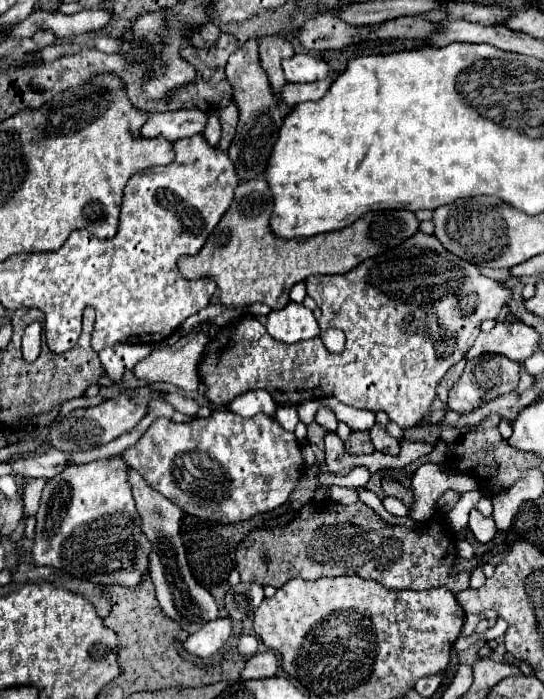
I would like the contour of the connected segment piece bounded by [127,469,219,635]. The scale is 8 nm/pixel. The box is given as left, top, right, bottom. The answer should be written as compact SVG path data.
M129 469L127 481L133 489L133 499L137 503L139 515L141 515L143 531L145 531L147 539L151 539L151 543L153 543L149 567L151 567L151 581L153 581L155 591L157 591L159 607L169 619L177 621L183 631L187 631L189 635L197 633L205 623L217 619L219 607L217 607L215 599L211 597L211 593L207 589L203 589L193 579L191 569L187 565L185 547L183 547L183 541L181 541L181 535L179 535L179 519L181 519L183 511L177 505L169 503L169 499L165 499L161 493L153 491L137 471Z

